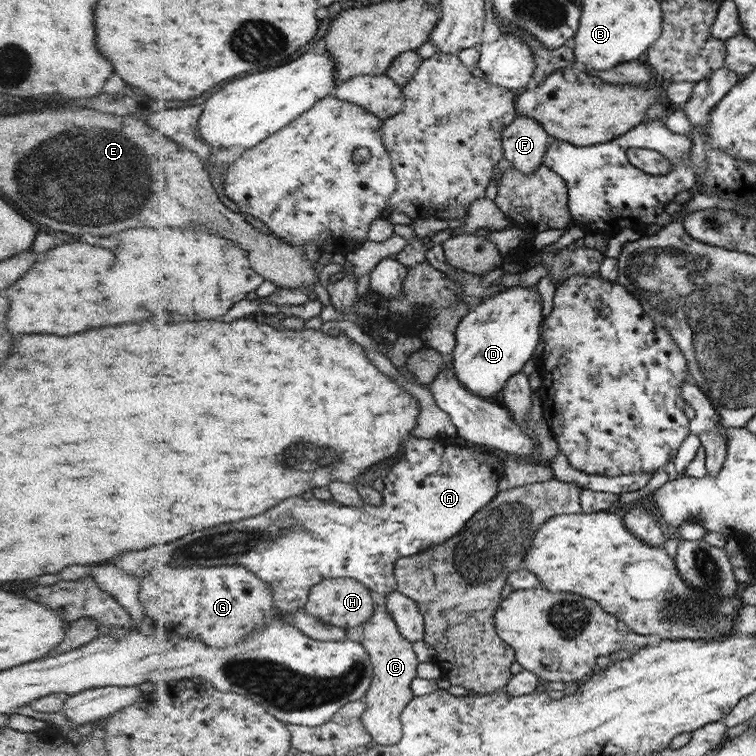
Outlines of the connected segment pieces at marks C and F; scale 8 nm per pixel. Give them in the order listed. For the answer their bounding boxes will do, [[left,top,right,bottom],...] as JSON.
[[363,596,418,746],[504,116,548,174]]

